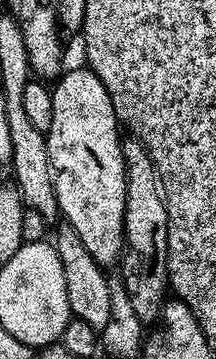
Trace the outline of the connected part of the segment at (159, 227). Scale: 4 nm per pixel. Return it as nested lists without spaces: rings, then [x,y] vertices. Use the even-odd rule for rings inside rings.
[[[133,138],[122,141],[122,153],[126,163],[126,205],[124,206],[124,238],[126,243],[120,257],[120,275],[128,299],[143,326],[150,326],[162,315],[162,306],[168,299],[168,273],[166,270],[166,255],[168,254],[168,210],[166,198],[162,194],[162,186],[158,172],[154,168],[148,150]]]

